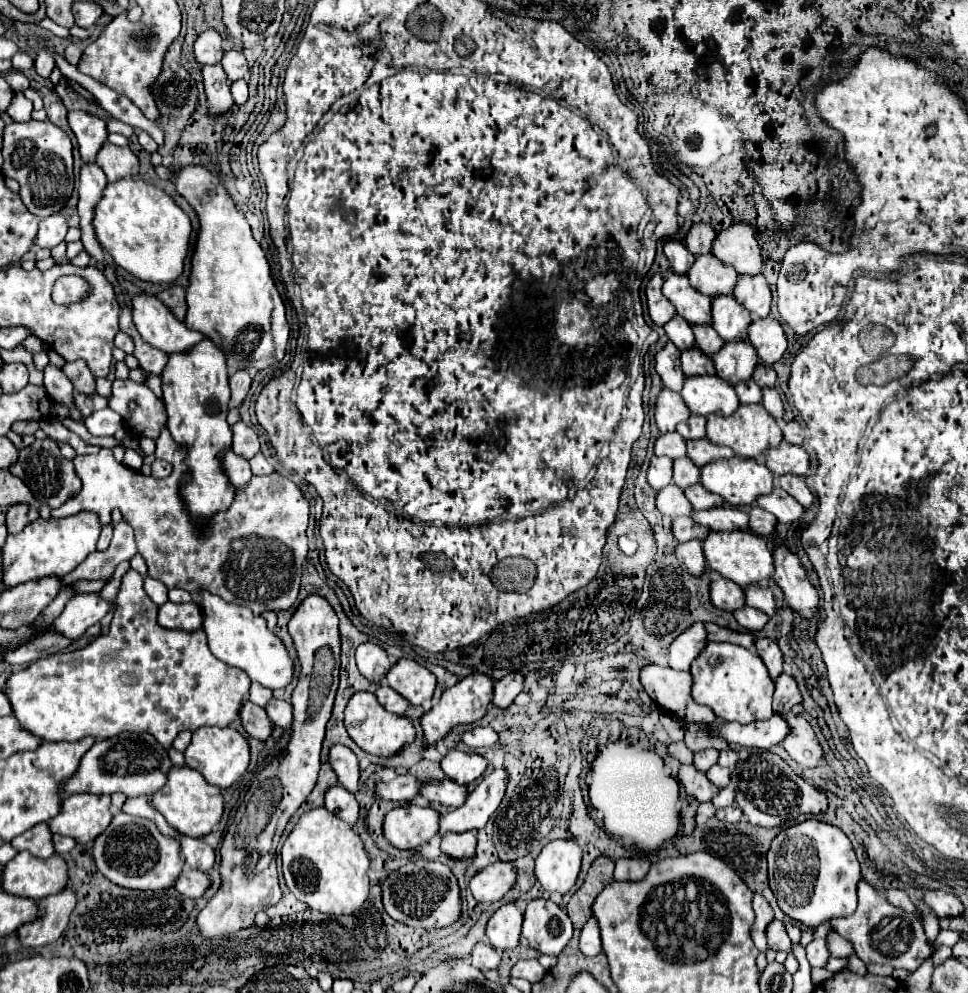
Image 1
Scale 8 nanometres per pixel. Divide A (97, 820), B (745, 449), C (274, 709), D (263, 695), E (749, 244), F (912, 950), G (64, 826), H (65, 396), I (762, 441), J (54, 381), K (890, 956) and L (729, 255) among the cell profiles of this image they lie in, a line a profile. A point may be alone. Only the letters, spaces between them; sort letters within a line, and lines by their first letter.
A G
B I
C
D
E L
F K
H J

